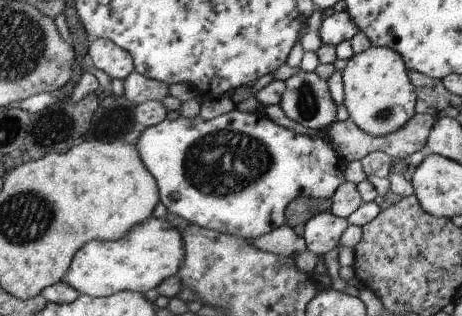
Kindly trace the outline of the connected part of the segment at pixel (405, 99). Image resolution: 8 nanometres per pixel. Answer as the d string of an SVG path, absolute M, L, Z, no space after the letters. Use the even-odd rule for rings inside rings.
M370 47L352 56L343 70L344 104L351 119L371 136L398 131L415 114L416 90L403 57L392 48Z

